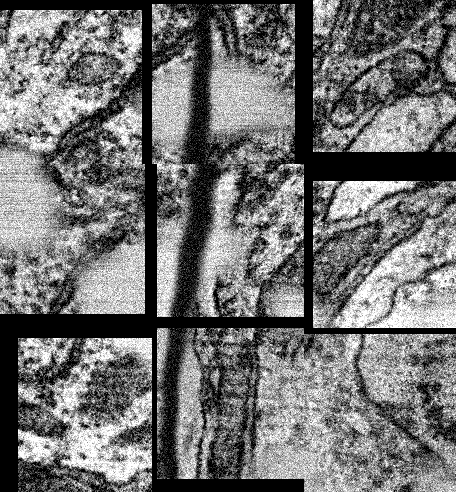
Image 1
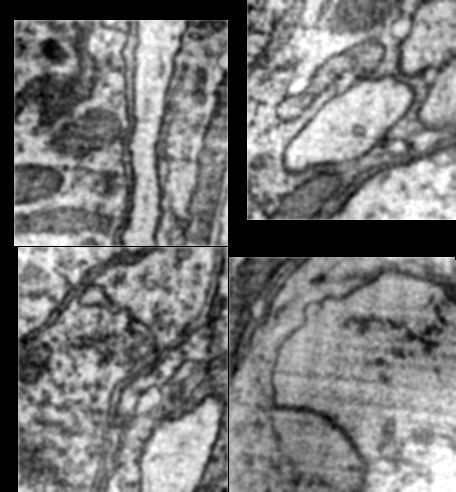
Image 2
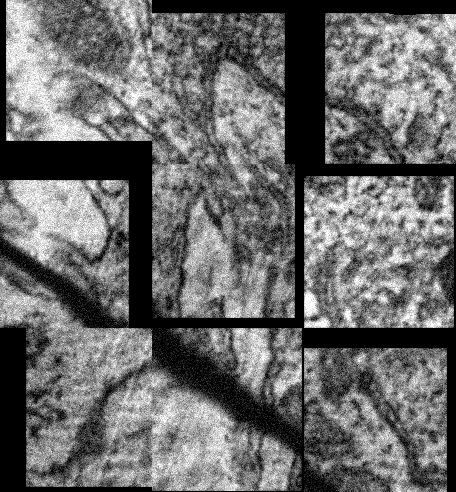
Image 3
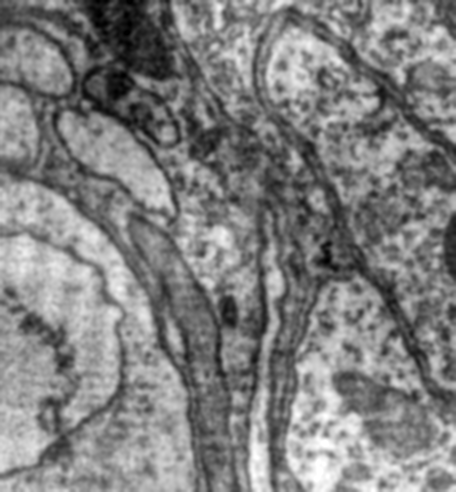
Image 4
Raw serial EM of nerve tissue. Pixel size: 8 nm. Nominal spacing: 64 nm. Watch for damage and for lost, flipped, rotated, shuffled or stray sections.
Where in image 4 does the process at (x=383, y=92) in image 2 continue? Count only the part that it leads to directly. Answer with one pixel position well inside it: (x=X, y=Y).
(x=106, y=147)

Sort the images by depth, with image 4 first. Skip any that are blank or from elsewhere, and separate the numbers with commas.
4, 1, 3, 2

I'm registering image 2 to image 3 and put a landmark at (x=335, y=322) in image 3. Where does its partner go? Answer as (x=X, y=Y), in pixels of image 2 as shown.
(x=82, y=30)

